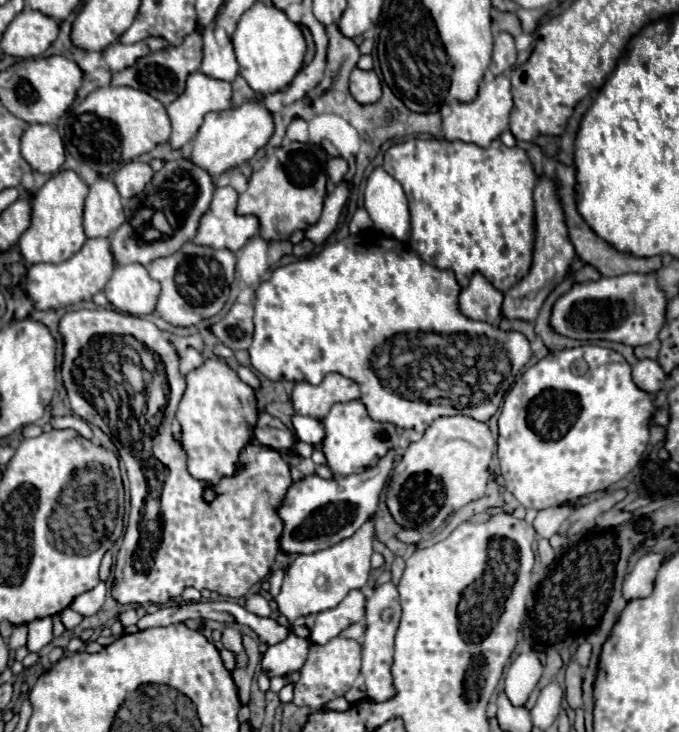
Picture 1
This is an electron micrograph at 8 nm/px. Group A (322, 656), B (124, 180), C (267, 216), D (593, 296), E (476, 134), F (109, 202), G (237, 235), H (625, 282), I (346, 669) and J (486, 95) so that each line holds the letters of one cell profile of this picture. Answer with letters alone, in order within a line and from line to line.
A I
B
C
D H
E J
F
G

